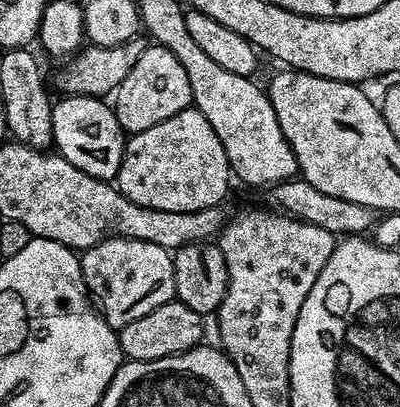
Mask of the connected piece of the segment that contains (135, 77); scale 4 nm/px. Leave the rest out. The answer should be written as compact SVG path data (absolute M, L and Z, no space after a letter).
M148 45L137 65L133 65L129 77L125 77L125 81L121 81L121 85L113 92L113 106L124 132L134 133L149 129L152 125L161 125L161 121L169 121L169 117L192 106L189 76L185 74L181 61L177 61L169 49Z

